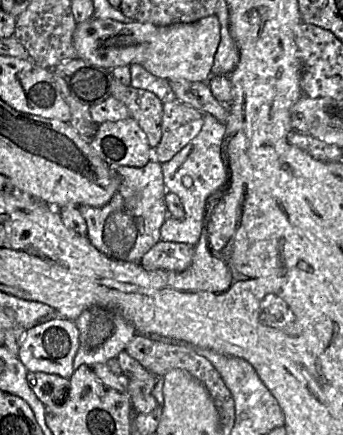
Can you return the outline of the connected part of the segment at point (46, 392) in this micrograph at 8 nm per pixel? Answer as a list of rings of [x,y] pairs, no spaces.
[[[28,371],[26,379],[44,405],[63,403],[69,391],[69,379],[56,374]]]

